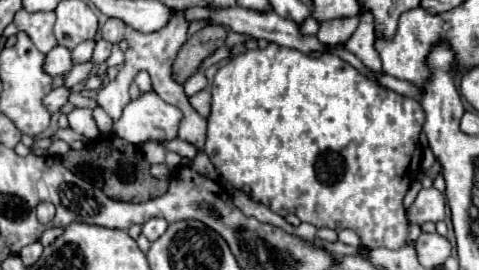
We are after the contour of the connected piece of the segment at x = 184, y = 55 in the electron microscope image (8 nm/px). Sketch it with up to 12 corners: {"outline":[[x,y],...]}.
{"outline":[[222,25],[196,31],[178,51],[172,75],[184,83],[226,41]]}

